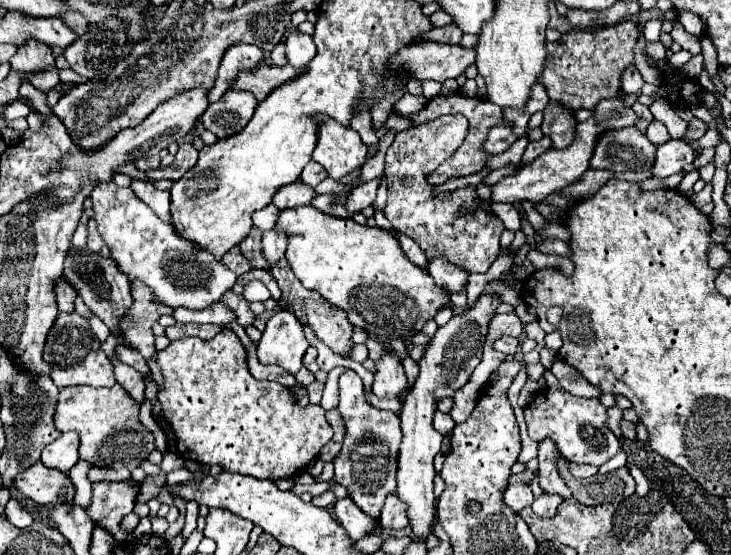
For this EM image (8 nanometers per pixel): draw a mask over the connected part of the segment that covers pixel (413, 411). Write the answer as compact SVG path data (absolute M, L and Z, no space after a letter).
M481 295L477 303L463 315L451 317L451 321L445 327L439 327L433 341L429 343L421 363L419 363L419 377L415 381L415 387L411 389L409 397L405 399L405 405L401 409L401 429L403 429L403 443L399 453L399 471L397 471L397 495L409 505L409 523L413 527L415 539L427 539L431 535L431 523L435 521L435 509L433 509L433 459L441 449L443 435L433 429L433 413L435 403L439 397L455 395L457 389L461 389L467 379L471 377L473 369L481 361L485 337L487 337L487 325L499 307L499 299L495 295Z

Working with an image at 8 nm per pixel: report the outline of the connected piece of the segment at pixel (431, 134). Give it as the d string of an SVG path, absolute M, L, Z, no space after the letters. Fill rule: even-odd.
M443 115L429 123L397 133L385 157L389 199L383 213L399 233L405 233L413 241L417 241L417 245L427 253L429 259L443 255L461 269L489 269L491 263L497 259L499 235L505 229L501 219L495 215L487 215L483 209L477 209L477 215L457 217L455 211L459 207L479 207L475 187L455 189L453 193L443 193L433 199L433 185L427 183L427 173L435 171L439 163L449 159L459 149L465 137L467 119L463 115Z

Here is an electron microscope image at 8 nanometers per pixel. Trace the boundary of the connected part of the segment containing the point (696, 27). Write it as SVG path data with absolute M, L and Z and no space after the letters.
M679 11L679 21L683 23L685 31L687 31L687 33L693 33L693 35L703 33L703 29L705 29L705 25L701 23L701 19L697 19L697 15L693 15L693 13L683 13L683 11Z

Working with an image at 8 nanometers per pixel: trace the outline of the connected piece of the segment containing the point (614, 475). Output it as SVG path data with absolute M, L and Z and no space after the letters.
M557 455L559 473L565 485L571 489L573 497L583 505L597 505L597 503L619 503L635 493L635 481L629 471L617 469L607 475L595 475L589 479L575 479L569 473L569 461Z

